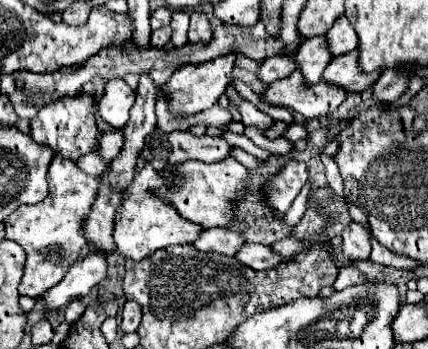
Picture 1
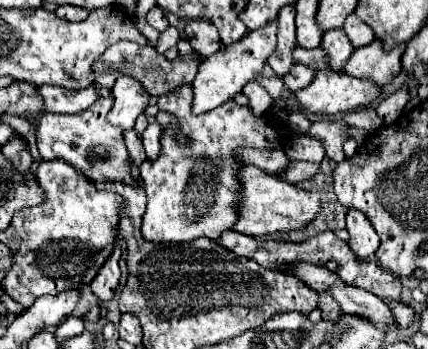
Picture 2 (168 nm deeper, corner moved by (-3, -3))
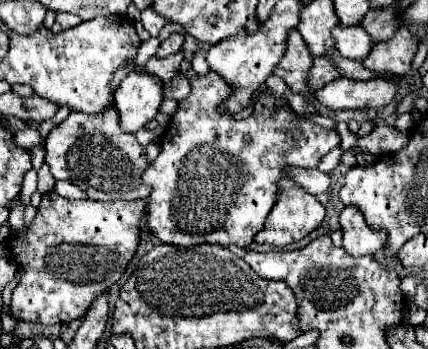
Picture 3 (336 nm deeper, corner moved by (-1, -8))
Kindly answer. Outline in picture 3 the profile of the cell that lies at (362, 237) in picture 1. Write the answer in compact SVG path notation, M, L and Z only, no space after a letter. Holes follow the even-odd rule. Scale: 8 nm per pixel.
M346 206L342 210L340 226L344 230L344 248L352 256L376 254L388 240L388 232L368 226L364 214L356 206Z

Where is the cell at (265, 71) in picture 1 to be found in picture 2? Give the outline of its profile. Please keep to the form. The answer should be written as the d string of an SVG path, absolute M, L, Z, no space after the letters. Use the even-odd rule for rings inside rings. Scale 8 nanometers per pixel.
M296 63L296 65L290 69L290 73L286 73L286 75L282 77L282 81L286 83L286 87L288 87L290 91L296 91L296 89L300 89L300 87L306 87L306 85L312 81L312 75L314 75L314 71L312 71L310 67L304 67L304 65Z

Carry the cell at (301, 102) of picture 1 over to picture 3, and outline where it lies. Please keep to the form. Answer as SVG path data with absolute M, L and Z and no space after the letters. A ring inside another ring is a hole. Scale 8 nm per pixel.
M338 78L320 88L314 96L330 110L356 110L356 108L384 108L398 92L398 84L388 78L350 80Z

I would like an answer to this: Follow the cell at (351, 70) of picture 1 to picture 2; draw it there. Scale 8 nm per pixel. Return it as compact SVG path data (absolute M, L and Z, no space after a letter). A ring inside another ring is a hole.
M372 41L366 47L354 49L342 71L350 77L368 79L374 81L378 87L384 87L402 71L402 53L404 47L398 47L396 51L380 51L380 43Z

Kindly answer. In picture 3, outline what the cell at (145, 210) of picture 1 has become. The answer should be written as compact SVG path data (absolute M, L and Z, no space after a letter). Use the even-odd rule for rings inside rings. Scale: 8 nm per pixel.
M182 62L180 72L190 74L192 92L180 100L178 112L160 140L158 158L142 174L142 182L152 186L148 226L164 244L208 242L246 248L278 202L278 182L286 176L286 168L316 168L320 158L340 144L340 136L300 118L286 98L270 92L262 92L262 102L256 102L248 118L236 120L218 112L218 106L230 96L230 86L216 72L198 78L188 62Z

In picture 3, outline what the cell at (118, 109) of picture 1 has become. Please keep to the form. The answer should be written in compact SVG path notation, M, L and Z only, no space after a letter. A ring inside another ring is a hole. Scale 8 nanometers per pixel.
M148 72L128 74L114 92L124 132L138 132L154 120L164 100L164 82Z

